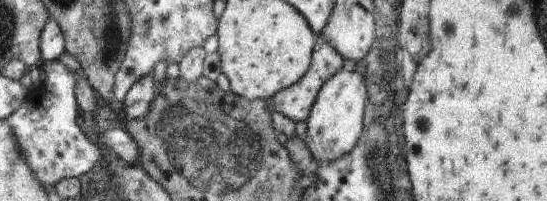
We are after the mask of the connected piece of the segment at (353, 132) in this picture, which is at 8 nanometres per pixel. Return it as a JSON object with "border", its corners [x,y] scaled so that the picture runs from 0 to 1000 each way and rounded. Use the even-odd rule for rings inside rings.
{"border":[[[640,323],[623,338],[587,428],[570,562],[559,602],[563,677],[558,711],[576,801],[607,806],[627,766],[636,766],[651,726],[665,627],[664,572],[673,488],[665,378],[645,348]]]}

